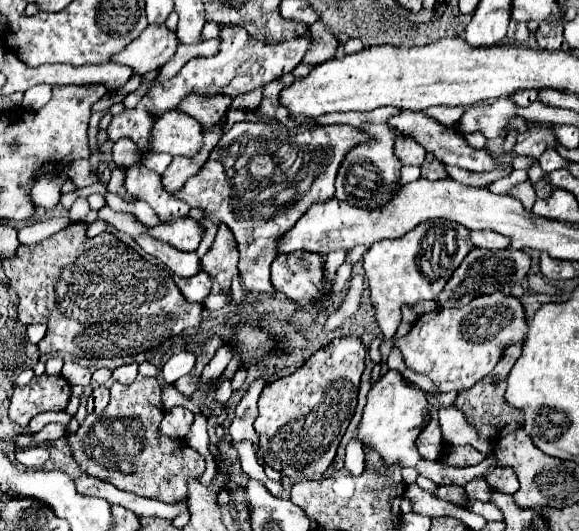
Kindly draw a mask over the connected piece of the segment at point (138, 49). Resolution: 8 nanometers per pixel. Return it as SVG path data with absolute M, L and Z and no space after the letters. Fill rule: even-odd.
M150 24L146 32L142 32L134 42L130 42L130 46L114 54L110 62L126 64L134 70L134 74L144 76L146 72L164 66L176 52L176 46L178 38L174 32L170 32L164 24Z

